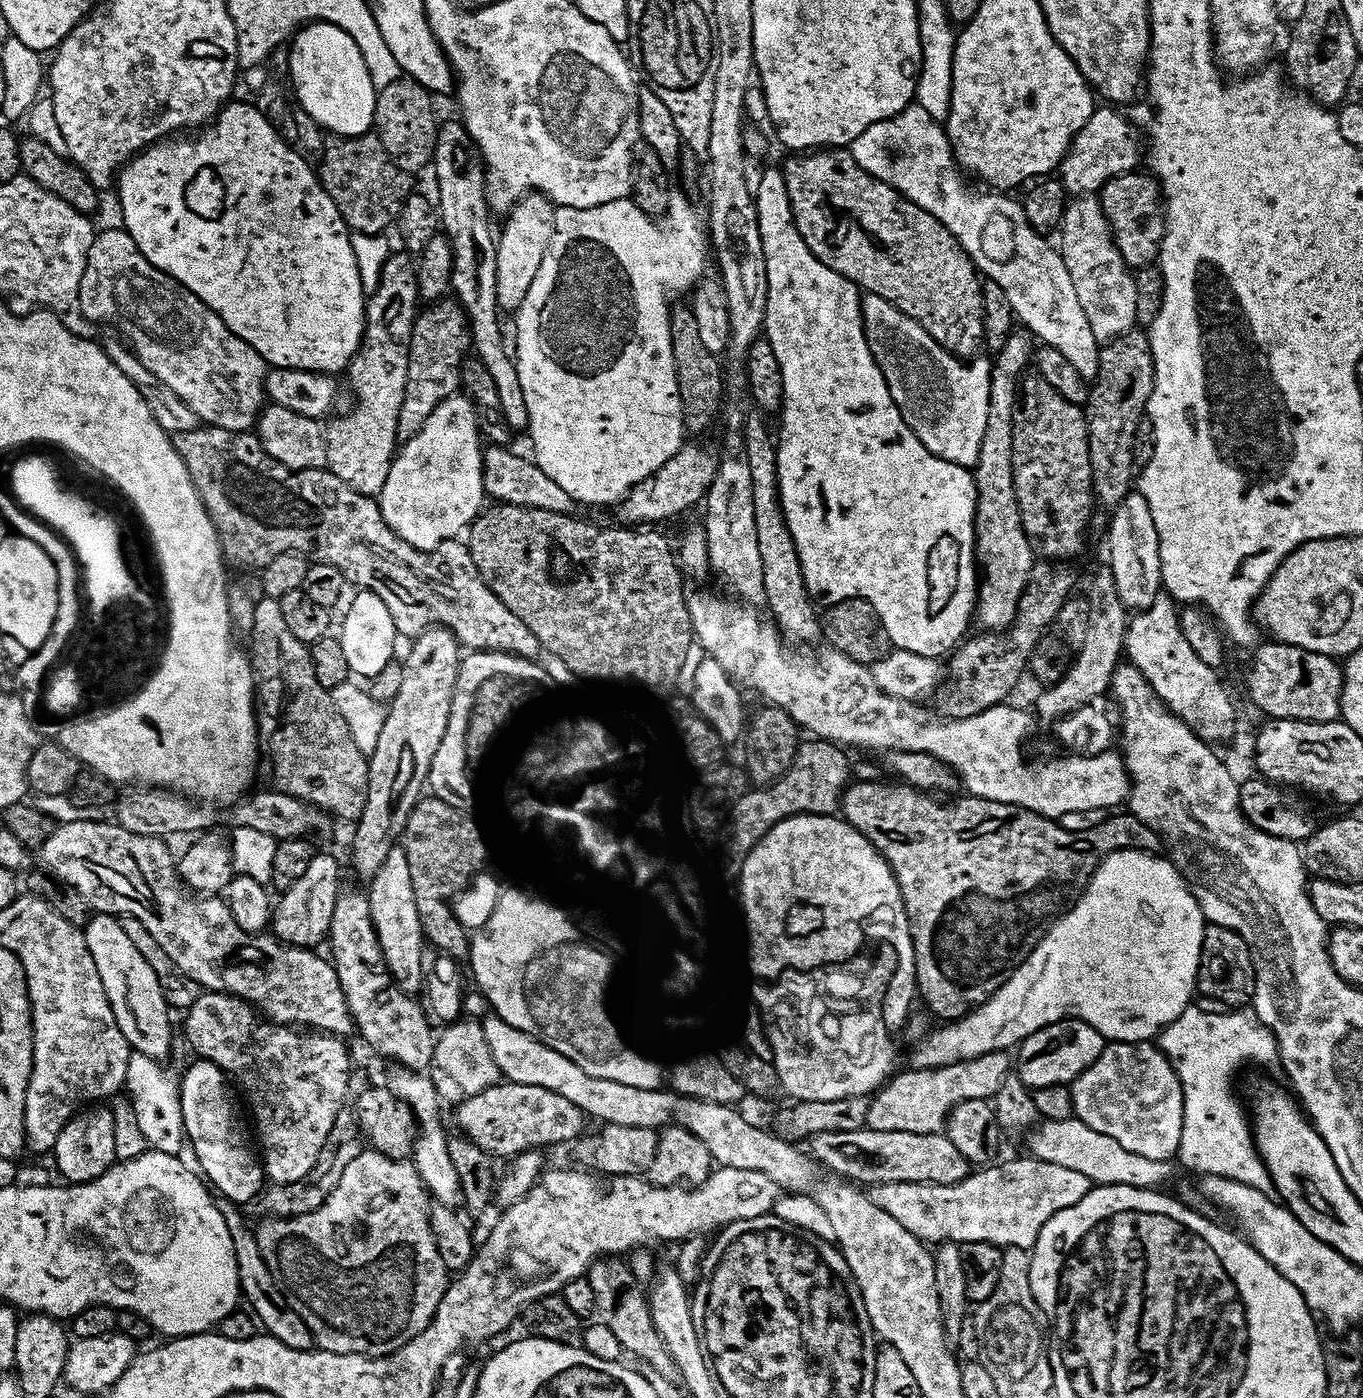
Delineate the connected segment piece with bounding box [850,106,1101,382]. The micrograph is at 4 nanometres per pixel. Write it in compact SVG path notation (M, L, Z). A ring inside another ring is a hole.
M912 106L899 118L868 128L850 145L850 151L858 166L862 166L862 170L886 182L922 210L934 214L934 218L938 218L938 222L942 222L942 226L946 226L946 230L954 234L954 238L964 247L977 269L997 284L995 287L1008 300L1013 317L1019 323L1021 320L1029 328L1027 331L1037 341L1041 340L1041 345L1062 350L1064 357L1077 368L1078 374L1085 376L1088 381L1095 381L1099 377L1101 345L1086 318L1082 302L1078 302L1078 290L1074 290L1074 282L1070 278L1070 270L1066 270L1063 255L1057 249L1055 252L1044 241L1047 239L1034 230L1034 226L1028 221L1025 205L1021 201L1019 204L1008 197L1011 195L1001 194L996 190L984 190L981 196L976 196L975 190L968 188L967 182L960 177L962 172L958 167L954 145L948 139L947 131L932 119L926 109Z

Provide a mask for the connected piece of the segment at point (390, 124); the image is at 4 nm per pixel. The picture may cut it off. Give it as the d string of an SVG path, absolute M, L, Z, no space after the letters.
M401 78L389 88L379 89L374 110L374 132L380 137L388 157L403 172L417 174L433 163L436 154L438 119L432 109L434 96L417 81Z

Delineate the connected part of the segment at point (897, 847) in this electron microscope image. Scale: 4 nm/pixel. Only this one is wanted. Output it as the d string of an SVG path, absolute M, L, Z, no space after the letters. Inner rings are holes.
M883 779L874 781L860 781L849 783L842 797L842 816L849 824L853 824L863 836L865 836L876 849L884 855L892 873L897 878L900 893L904 896L904 906L908 910L908 919L913 937L924 936L924 948L922 944L922 1000L928 1003L929 1008L941 1016L941 1021L951 1022L959 1020L961 1016L968 1015L972 1009L980 1004L985 1004L998 989L1005 984L1022 966L1022 962L1040 944L1040 939L1048 931L1050 925L1065 910L1072 907L1079 900L1085 888L1092 883L1092 876L1098 870L1100 863L1112 852L1121 852L1127 848L1134 848L1137 852L1159 853L1162 848L1162 837L1155 832L1146 822L1142 822L1136 816L1125 814L1125 816L1109 815L1108 820L1085 832L1071 832L1066 830L1055 819L1047 816L1039 816L1034 810L1026 810L1017 804L1006 802L994 802L983 800L980 796L964 794L957 802L956 808L947 808L939 804L935 795L919 791L910 784L895 782L896 784L884 784Z

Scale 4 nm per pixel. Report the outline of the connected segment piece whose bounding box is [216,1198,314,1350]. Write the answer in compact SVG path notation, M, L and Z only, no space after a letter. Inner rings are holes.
M223 1198L217 1199L216 1205L222 1218L226 1218L226 1230L230 1230L230 1238L234 1242L236 1265L240 1275L240 1290L243 1299L245 1301L248 1299L249 1306L247 1305L247 1307L250 1309L251 1315L259 1321L267 1335L278 1338L278 1342L282 1342L286 1347L294 1350L311 1349L314 1341L310 1330L306 1326L306 1322L302 1322L302 1318L298 1318L298 1314L294 1314L294 1310L284 1299L280 1287L276 1285L276 1280L270 1274L270 1270L258 1250L253 1229L251 1227L248 1229L248 1224L244 1221L243 1214L240 1213L243 1211L231 1200Z

